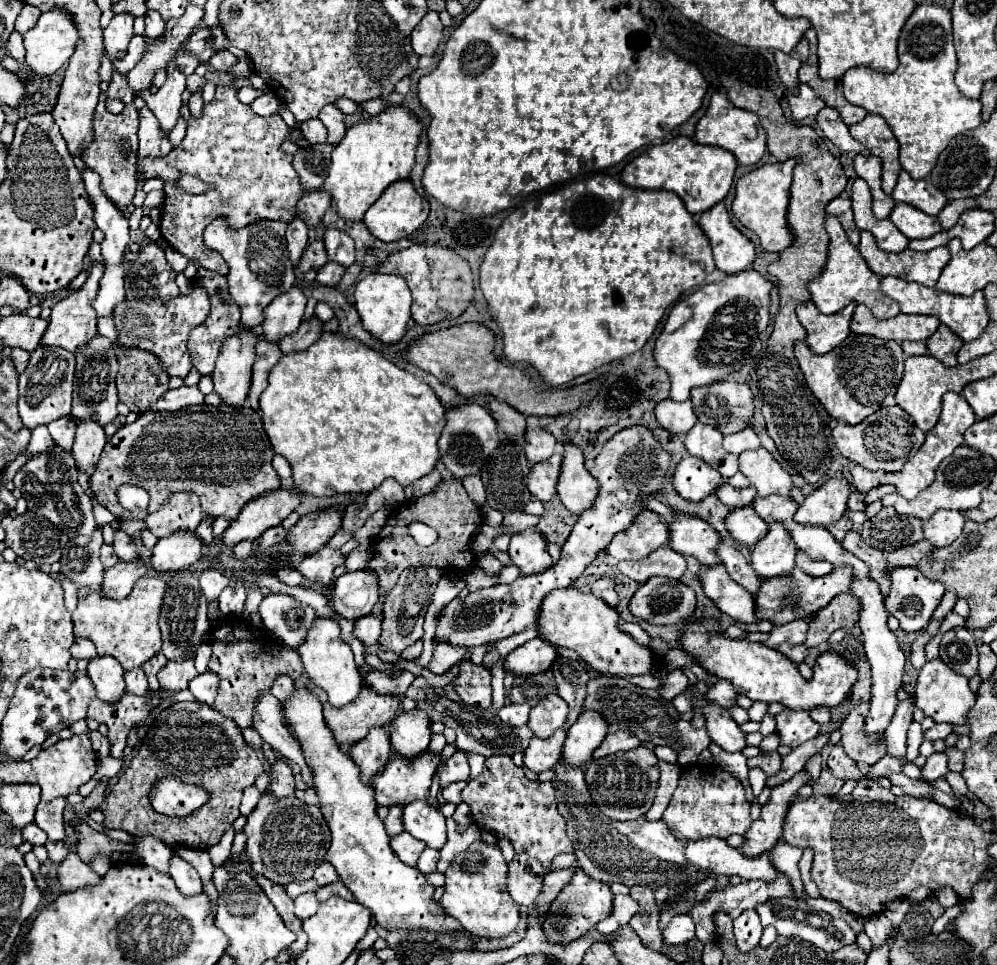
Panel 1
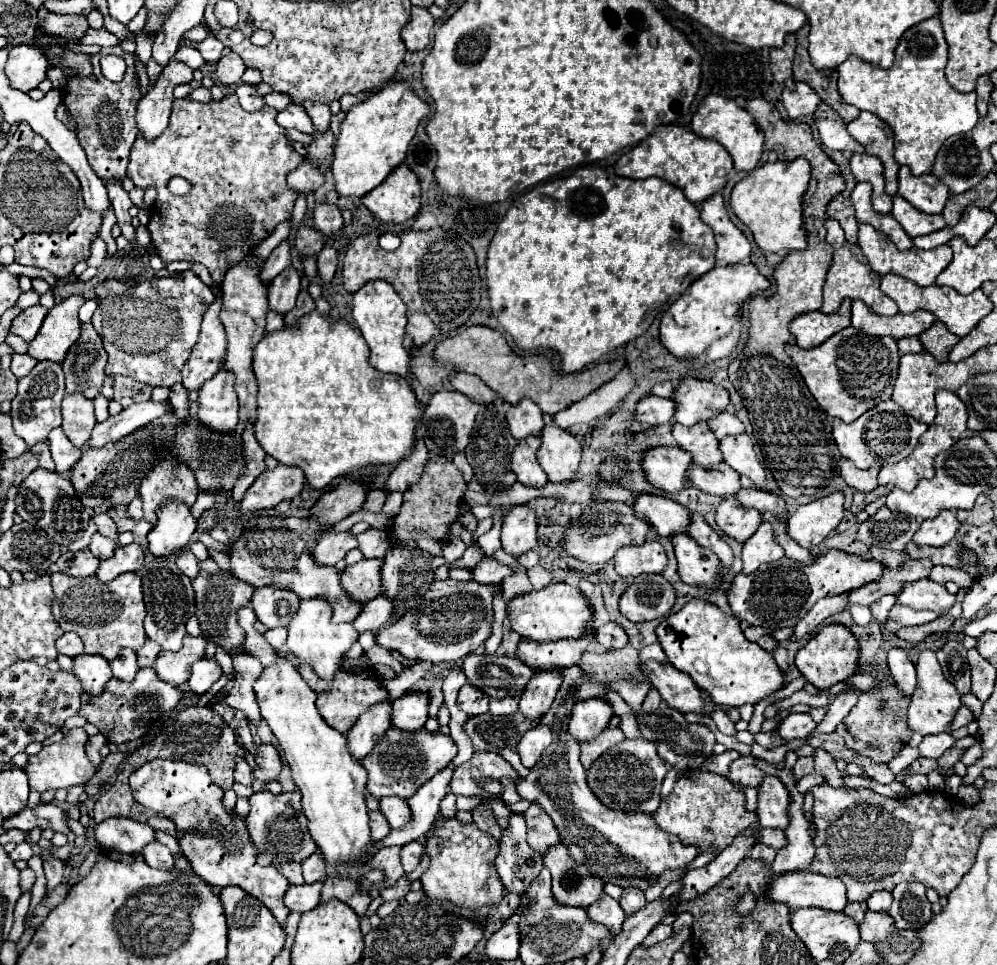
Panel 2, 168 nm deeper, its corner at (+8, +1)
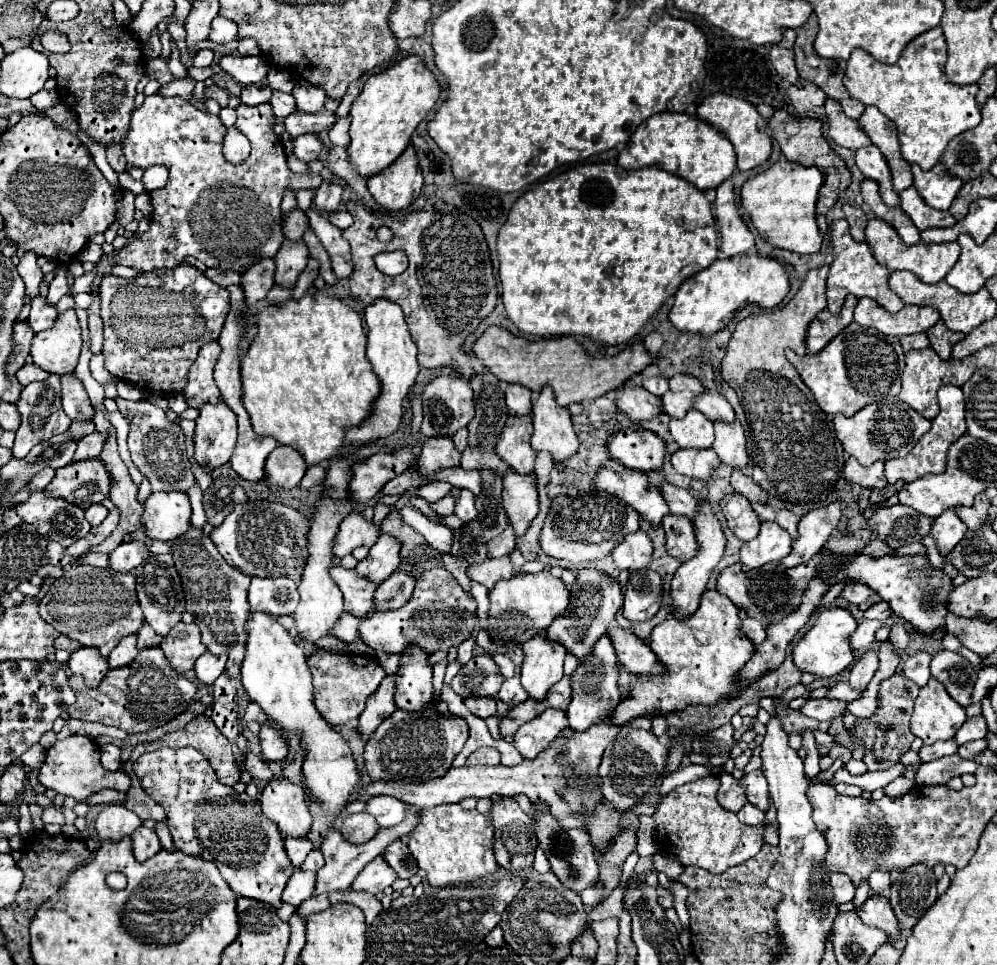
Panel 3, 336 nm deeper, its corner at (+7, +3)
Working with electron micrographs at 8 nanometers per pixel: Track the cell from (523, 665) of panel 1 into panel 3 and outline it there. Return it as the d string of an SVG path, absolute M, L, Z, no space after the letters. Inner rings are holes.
M593 568L577 570L575 582L569 586L569 592L571 592L569 612L565 612L565 616L559 616L557 620L553 620L547 636L549 636L549 640L563 644L569 654L583 660L585 654L589 654L589 650L593 650L595 642L601 636L605 636L609 626L613 624L615 614L621 610L621 604L623 604L623 592L621 592L621 584L613 576L609 576L607 572L601 572L601 570L593 570Z

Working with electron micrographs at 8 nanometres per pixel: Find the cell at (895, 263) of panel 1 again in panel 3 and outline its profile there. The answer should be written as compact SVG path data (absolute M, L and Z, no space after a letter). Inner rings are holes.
M875 218L869 220L867 224L867 244L871 246L875 258L879 264L883 264L885 268L889 268L891 272L895 270L909 270L913 274L917 274L925 284L937 284L945 278L945 274L955 266L957 258L959 258L959 244L957 242L941 242L941 244L927 244L927 242L917 242L913 246L903 244L903 240L897 236L895 228L889 226L887 222Z

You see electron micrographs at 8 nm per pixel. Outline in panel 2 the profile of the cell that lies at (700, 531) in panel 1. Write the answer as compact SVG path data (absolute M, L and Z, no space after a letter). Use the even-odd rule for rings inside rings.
M640 494L634 504L634 512L638 518L644 518L660 536L676 536L680 532L688 532L690 512L664 496Z

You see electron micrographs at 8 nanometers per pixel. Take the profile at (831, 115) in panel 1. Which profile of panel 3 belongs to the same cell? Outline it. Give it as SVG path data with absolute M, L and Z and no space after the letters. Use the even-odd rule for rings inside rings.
M827 98L825 100L825 112L829 118L829 136L835 144L851 148L851 150L859 150L861 146L871 144L869 136L861 130L857 120L851 120L843 114L841 104L837 100Z

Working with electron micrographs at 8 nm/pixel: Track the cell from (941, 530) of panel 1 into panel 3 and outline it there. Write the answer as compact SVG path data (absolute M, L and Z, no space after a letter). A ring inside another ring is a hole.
M945 510L939 518L933 520L933 528L931 528L931 536L937 540L939 552L943 556L943 572L949 574L951 578L955 578L958 570L947 562L947 554L957 546L957 542L965 536L967 526L961 522L961 518L955 514L955 510Z

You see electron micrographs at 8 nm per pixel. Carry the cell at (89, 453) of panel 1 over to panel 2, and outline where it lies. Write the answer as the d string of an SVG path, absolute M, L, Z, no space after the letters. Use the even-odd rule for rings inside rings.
M66 394L62 400L62 430L68 440L76 448L86 446L94 426L94 404L84 394Z

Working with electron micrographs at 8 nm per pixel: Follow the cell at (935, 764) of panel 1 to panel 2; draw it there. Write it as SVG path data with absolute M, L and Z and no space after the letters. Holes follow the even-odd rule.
M948 748L936 762L938 762L938 766L940 766L940 770L948 770L948 768L952 768L954 764L956 764L956 760L960 758L960 754L962 754L962 750L958 750L958 748Z

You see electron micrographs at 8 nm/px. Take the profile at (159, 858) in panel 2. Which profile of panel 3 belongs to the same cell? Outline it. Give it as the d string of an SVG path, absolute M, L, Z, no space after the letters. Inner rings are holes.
M145 826L137 828L137 832L133 832L131 840L133 840L133 856L137 862L145 862L161 850L159 838L151 828L145 828Z

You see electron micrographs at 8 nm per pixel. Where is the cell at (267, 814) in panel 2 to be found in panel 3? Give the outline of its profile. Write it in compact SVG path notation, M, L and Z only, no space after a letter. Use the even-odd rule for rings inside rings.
M273 778L265 790L261 792L261 808L263 808L263 814L273 820L281 832L289 834L289 836L307 836L309 828L311 828L311 814L309 814L309 808L307 808L307 796L305 796L305 790L301 784L293 784L291 780L287 778Z

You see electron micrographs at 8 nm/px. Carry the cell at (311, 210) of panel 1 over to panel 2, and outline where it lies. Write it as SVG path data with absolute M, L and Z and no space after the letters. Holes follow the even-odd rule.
M306 160L288 174L288 188L296 194L312 194L324 184L322 172Z

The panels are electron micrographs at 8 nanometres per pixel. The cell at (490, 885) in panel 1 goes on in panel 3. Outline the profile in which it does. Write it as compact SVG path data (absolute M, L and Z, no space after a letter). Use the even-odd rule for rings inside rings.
M459 804L421 810L421 824L409 832L407 846L431 886L471 884L497 870L491 820L477 810L463 810Z

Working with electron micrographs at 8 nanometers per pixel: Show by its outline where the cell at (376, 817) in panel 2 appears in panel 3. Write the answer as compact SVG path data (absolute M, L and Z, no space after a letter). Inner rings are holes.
M367 812L345 816L341 824L341 834L351 844L365 844L365 840L371 840L377 832L379 832L379 826L375 818Z

